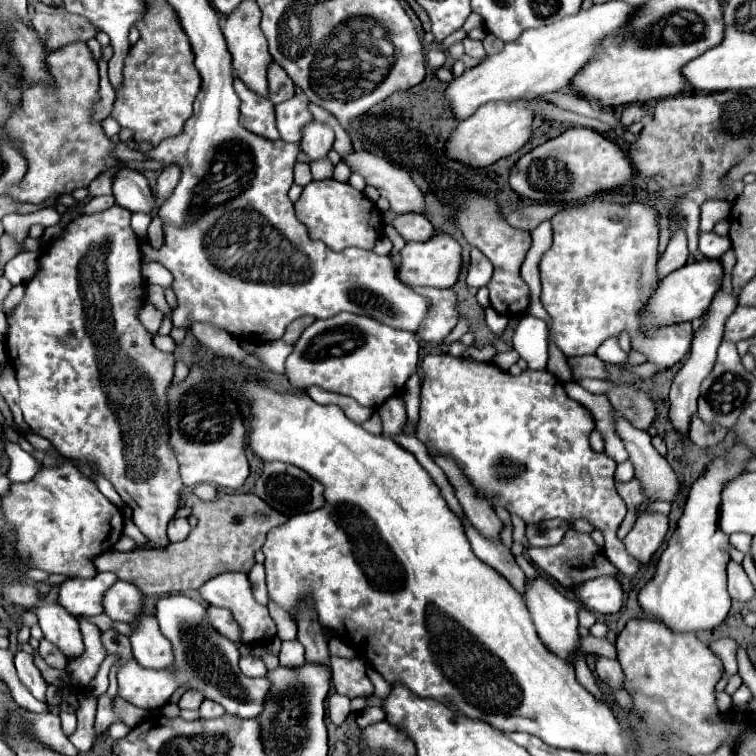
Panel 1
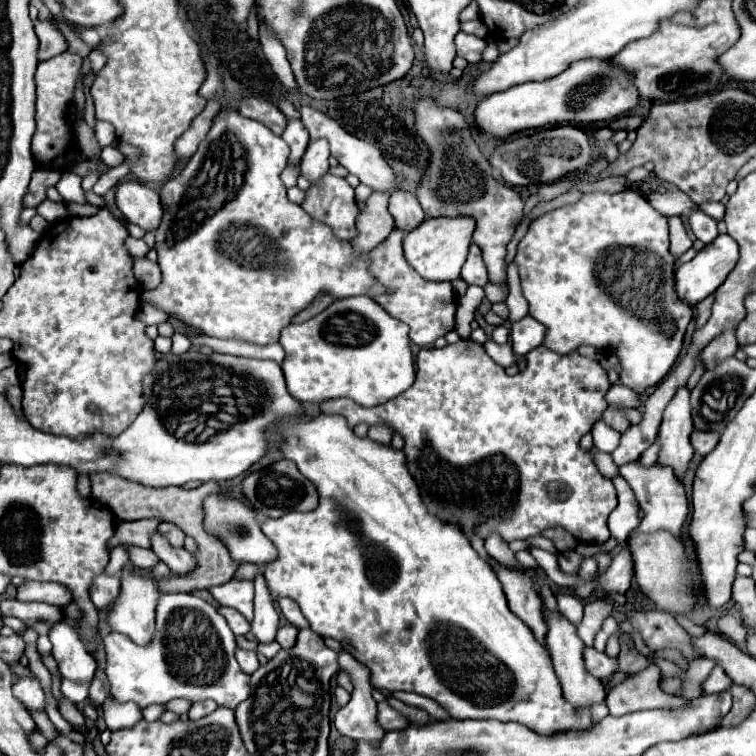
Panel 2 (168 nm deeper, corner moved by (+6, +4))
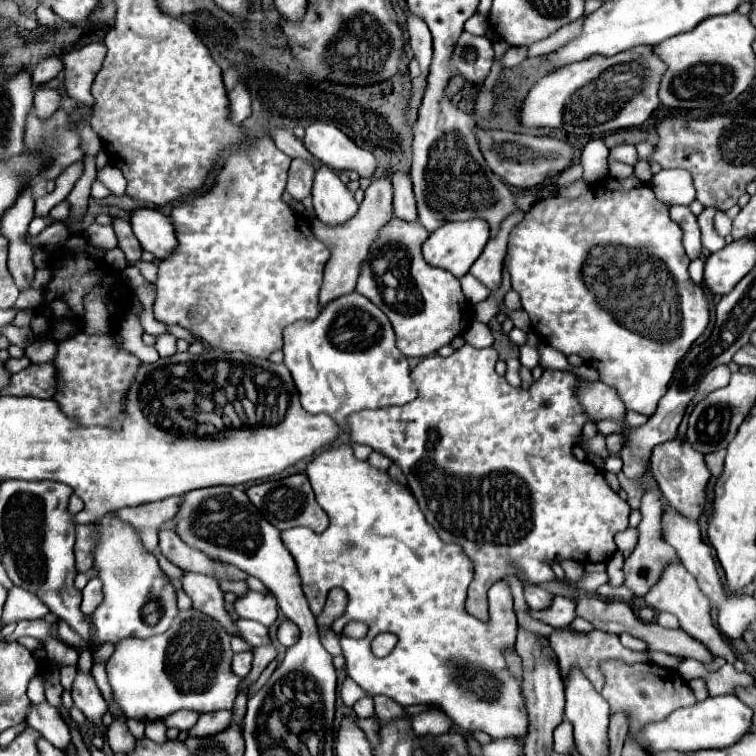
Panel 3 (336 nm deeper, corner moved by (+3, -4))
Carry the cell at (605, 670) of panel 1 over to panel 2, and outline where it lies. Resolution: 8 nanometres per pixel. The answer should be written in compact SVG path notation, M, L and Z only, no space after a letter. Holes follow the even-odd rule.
M650 664L646 670L628 676L622 684L614 686L608 692L606 706L610 716L624 716L632 710L648 710L648 708L682 708L686 700L680 696L666 694L660 686L660 668Z

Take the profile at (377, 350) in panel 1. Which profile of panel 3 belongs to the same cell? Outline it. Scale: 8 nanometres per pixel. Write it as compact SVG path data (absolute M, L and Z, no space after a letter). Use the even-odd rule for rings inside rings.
M357 292L333 300L311 322L295 322L287 326L283 332L283 342L285 366L289 368L293 382L299 390L301 406L309 414L327 414L337 420L339 426L345 426L347 416L353 412L403 406L417 396L417 386L411 380L409 362L395 344L391 322L375 304L371 304L365 296Z

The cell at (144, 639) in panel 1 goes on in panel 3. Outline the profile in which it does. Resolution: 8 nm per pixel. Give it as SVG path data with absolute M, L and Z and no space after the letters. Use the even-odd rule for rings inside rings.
M105 514L97 522L101 530L101 538L95 550L95 568L99 570L99 578L103 582L103 604L93 612L93 634L99 644L123 638L151 638L163 634L173 616L177 614L175 604L175 588L169 578L161 572L155 556L145 552L139 536L131 528L131 524L117 520L111 514Z

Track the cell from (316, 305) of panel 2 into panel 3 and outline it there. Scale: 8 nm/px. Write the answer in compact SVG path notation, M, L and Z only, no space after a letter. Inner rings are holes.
M379 178L373 180L371 186L365 190L365 200L359 206L359 212L345 224L341 226L327 226L321 224L321 220L313 220L313 232L315 236L325 242L325 246L331 250L331 258L325 266L325 276L323 276L323 286L319 292L319 308L325 308L331 300L345 296L355 290L359 272L363 262L369 256L371 244L377 240L379 230L393 218L393 190L391 190L391 180L389 178Z

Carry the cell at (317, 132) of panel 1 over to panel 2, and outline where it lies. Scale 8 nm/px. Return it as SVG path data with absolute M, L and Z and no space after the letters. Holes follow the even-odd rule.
M312 140L308 144L308 150L302 158L302 164L300 164L300 172L304 178L308 178L312 184L314 182L320 182L322 176L328 174L328 156L330 156L330 150L328 150L328 142L326 140Z

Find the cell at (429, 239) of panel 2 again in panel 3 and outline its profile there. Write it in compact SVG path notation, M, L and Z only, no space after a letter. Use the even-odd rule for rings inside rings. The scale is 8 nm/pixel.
M467 220L467 222L445 222L441 228L429 234L429 238L423 242L423 258L427 264L435 268L443 268L451 272L455 278L463 278L473 262L479 258L483 246L489 240L489 224L485 220Z

